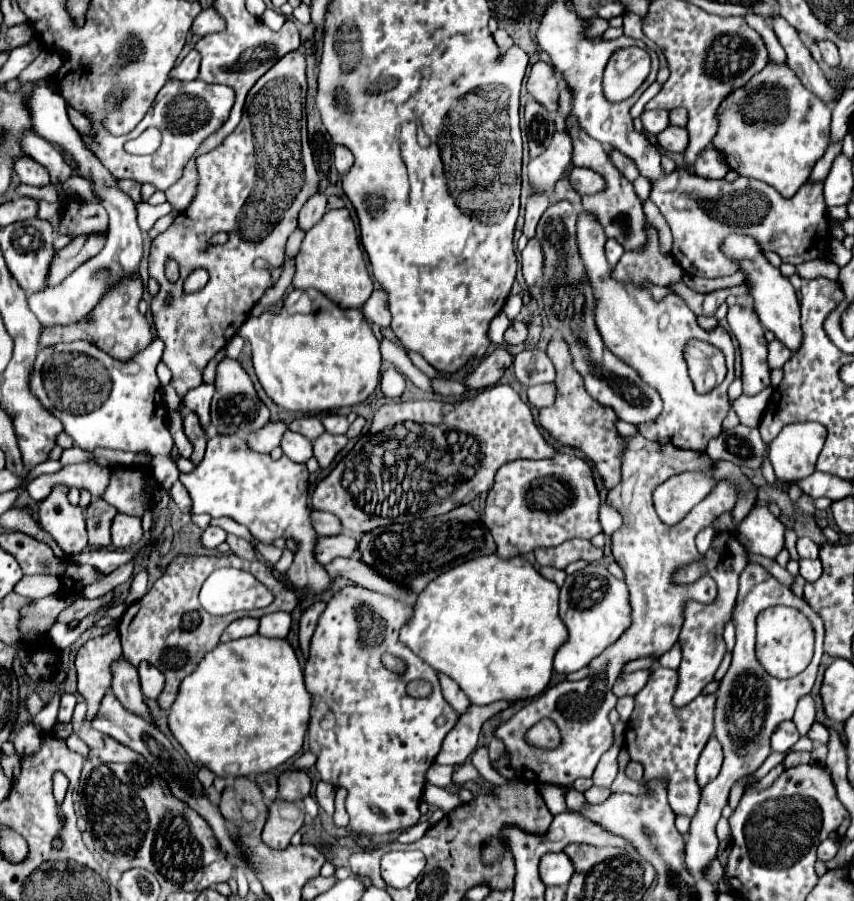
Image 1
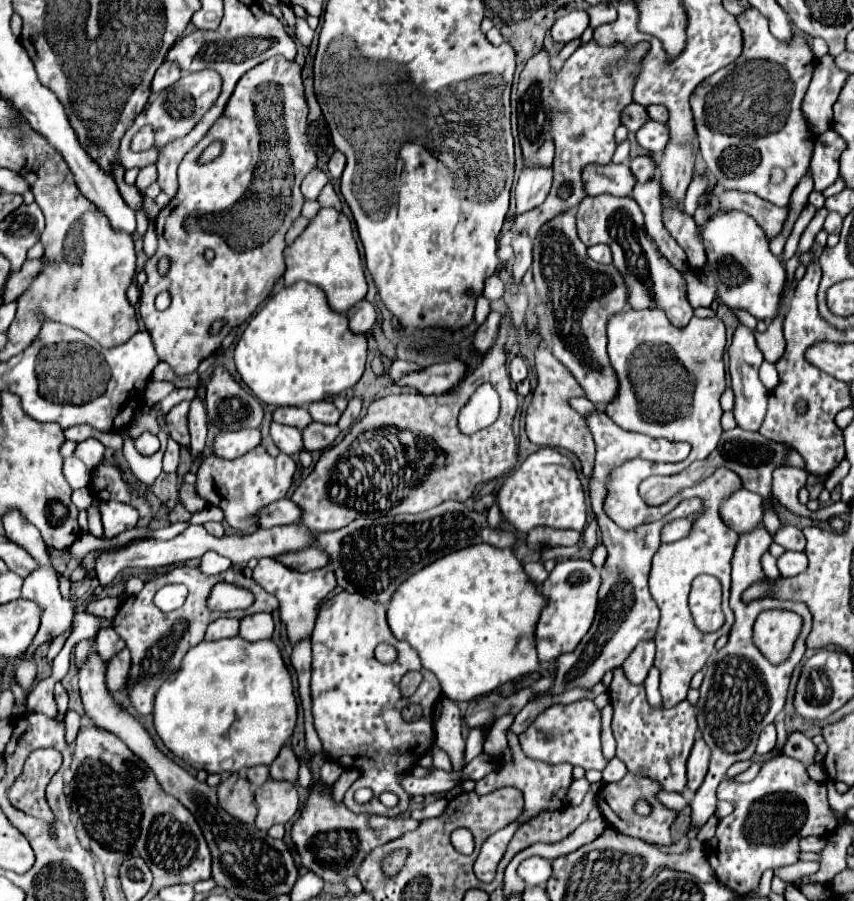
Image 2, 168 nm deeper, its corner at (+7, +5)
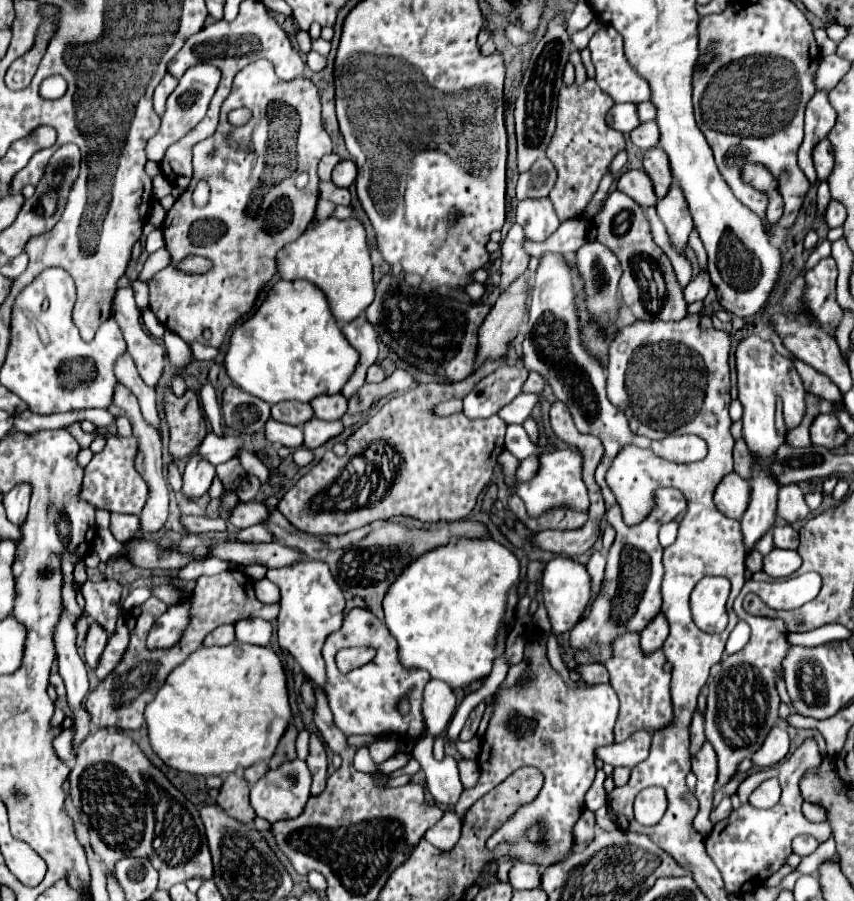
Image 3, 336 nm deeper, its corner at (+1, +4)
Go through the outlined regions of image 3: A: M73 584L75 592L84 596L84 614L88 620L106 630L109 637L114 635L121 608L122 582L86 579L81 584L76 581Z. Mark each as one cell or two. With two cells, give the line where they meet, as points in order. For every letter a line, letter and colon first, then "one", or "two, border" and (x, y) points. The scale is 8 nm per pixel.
A: one

